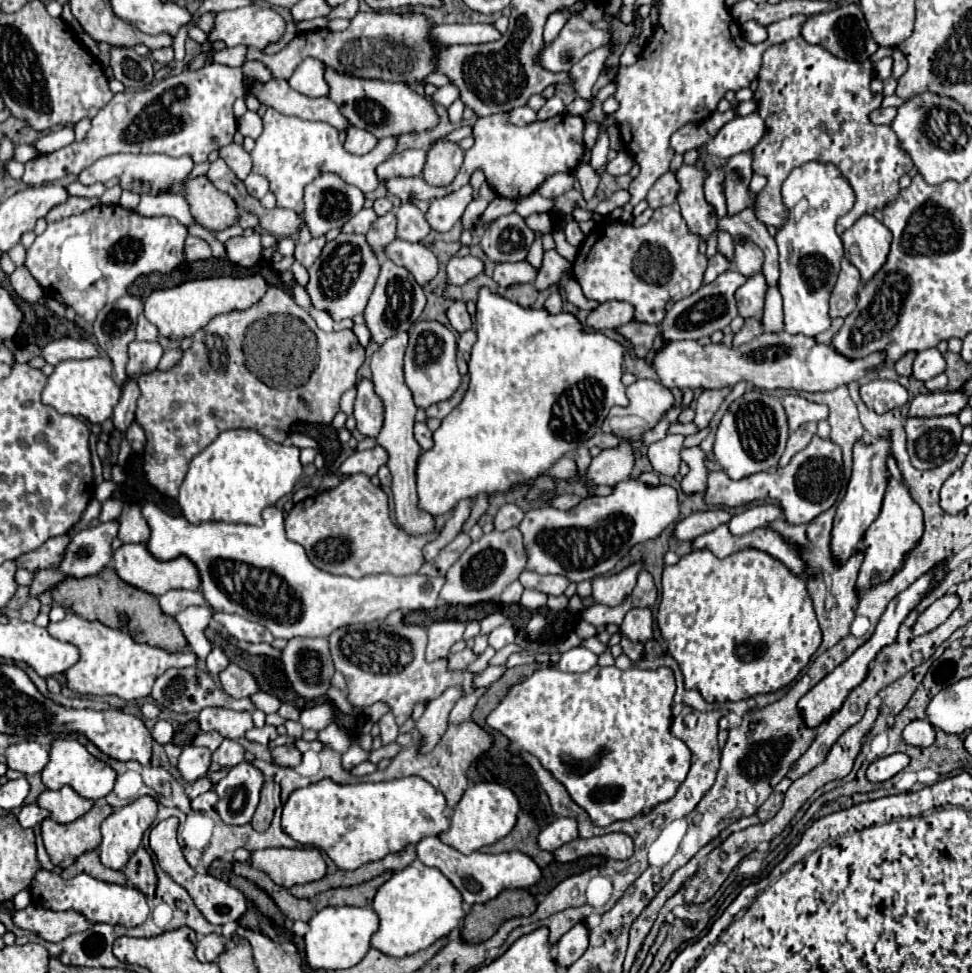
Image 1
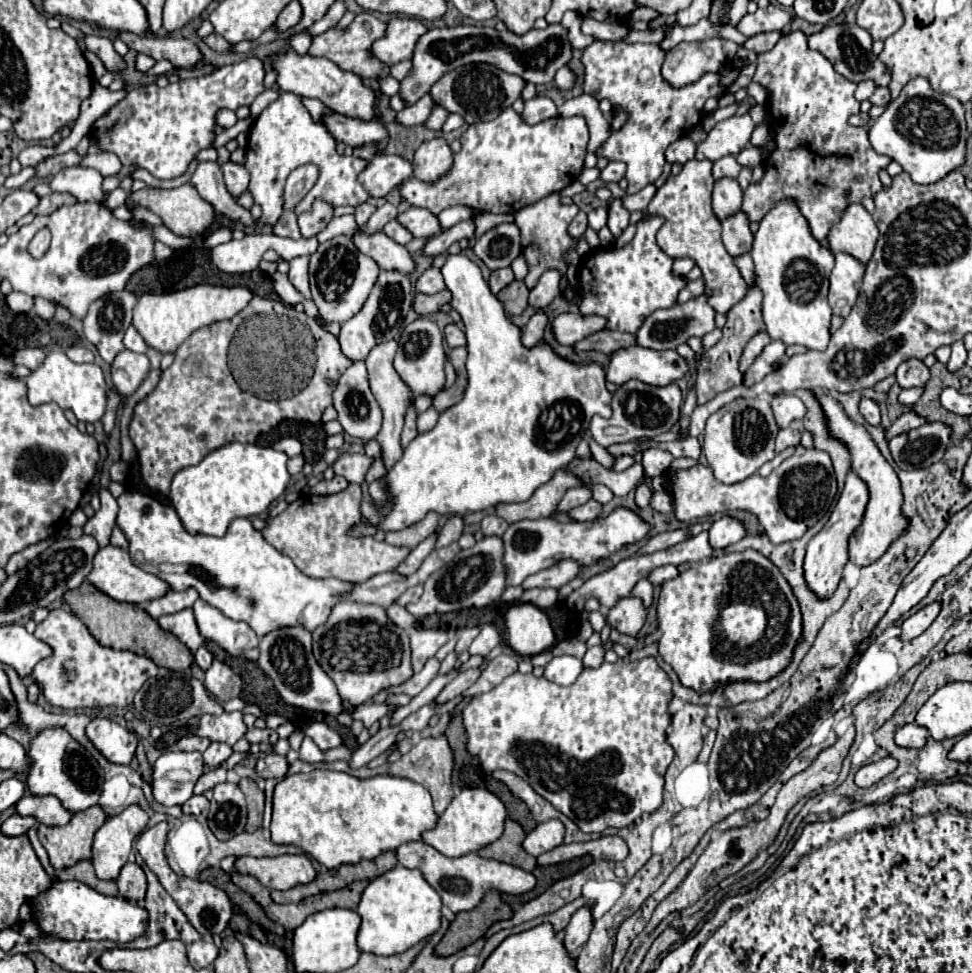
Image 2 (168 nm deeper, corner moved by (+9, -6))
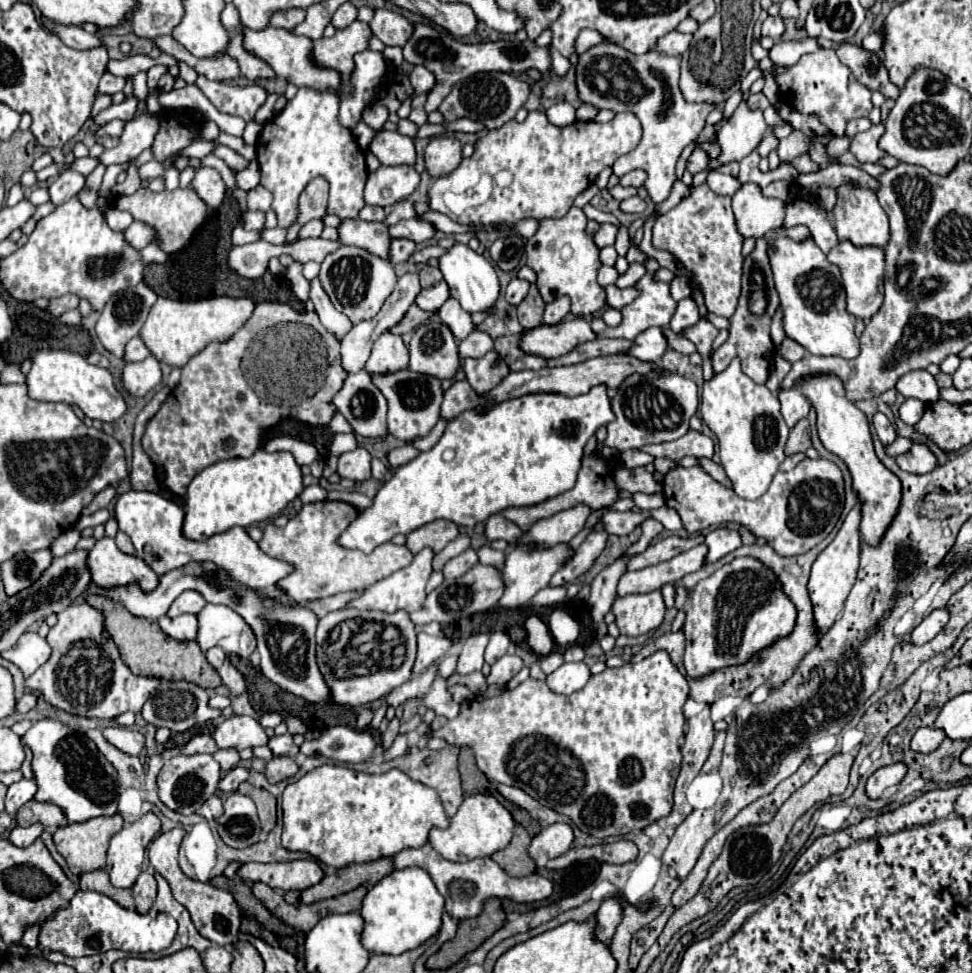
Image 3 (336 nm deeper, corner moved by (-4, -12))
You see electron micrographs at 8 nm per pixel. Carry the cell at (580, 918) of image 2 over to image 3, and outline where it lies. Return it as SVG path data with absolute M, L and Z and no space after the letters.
M605 899L595 915L595 939L607 945L615 933L615 927L621 921L621 915L623 909L619 899Z

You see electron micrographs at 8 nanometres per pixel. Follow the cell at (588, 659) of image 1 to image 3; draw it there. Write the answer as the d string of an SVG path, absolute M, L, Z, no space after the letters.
M563 663L557 671L547 675L547 685L555 693L571 695L581 687L585 687L589 677L591 677L591 671L585 663Z

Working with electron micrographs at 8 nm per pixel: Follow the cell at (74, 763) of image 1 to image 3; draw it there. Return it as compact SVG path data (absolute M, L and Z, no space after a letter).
M43 719L23 735L23 745L33 751L31 767L39 787L35 793L37 801L55 803L61 807L69 823L81 823L93 817L117 813L117 771L99 753L93 741L73 733L73 729L61 721Z

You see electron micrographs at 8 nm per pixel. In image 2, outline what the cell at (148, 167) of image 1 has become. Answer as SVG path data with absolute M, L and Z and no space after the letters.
M80 165L68 167L52 177L50 189L72 193L78 201L102 201L102 175Z

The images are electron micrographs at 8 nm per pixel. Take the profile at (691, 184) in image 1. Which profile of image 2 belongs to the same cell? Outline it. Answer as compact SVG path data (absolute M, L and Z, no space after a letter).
M688 161L678 175L670 175L668 181L656 191L650 201L644 219L664 217L664 225L656 233L656 241L660 249L672 257L682 259L690 257L702 271L702 279L706 283L706 299L716 313L730 311L742 295L746 295L746 281L734 265L734 259L728 255L722 243L722 225L712 211L710 195L712 195L712 163L710 161Z

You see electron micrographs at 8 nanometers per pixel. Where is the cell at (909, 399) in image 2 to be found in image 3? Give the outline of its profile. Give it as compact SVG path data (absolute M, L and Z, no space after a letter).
M907 399L899 407L899 417L901 417L903 423L915 425L923 417L923 409L925 409L925 403L923 401L919 401L919 399Z

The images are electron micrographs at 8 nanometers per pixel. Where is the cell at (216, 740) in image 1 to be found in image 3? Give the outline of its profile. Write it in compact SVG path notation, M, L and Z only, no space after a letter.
M197 735L193 737L185 747L183 747L183 753L185 755L197 755L197 753L215 753L217 751L217 745L213 741L211 735Z

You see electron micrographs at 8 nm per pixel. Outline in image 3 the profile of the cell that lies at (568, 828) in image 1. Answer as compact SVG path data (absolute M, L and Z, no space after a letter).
M555 823L533 837L529 855L537 859L537 851L543 851L549 859L555 859L567 853L567 849L571 849L571 843L573 843L573 829L567 823Z

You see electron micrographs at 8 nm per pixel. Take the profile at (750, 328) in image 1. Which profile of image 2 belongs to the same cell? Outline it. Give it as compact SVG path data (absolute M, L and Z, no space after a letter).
M748 285L746 295L742 297L742 301L738 301L728 313L726 313L726 325L722 327L722 337L720 341L710 347L708 351L702 353L702 359L698 363L698 375L696 375L696 395L698 395L698 405L708 403L710 399L714 399L718 393L742 383L742 373L738 369L740 365L740 357L742 351L746 347L746 343L758 333L764 331L764 323L762 323L762 311L760 311L760 303L762 303L762 291L758 285Z

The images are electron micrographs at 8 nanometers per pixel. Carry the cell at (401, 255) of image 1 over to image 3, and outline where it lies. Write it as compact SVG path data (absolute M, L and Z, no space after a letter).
M343 219L339 227L339 241L367 249L381 259L387 259L391 247L391 237L387 237L385 223L369 223L359 219Z

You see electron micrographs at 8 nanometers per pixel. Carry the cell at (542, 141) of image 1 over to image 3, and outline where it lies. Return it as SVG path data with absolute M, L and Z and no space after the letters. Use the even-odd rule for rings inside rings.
M531 111L523 123L517 123L513 119L507 125L489 131L475 143L475 153L469 159L463 159L461 165L447 177L435 179L427 193L429 207L465 225L499 225L517 223L529 217L563 217L573 205L575 197L583 193L605 167L611 167L621 155L633 151L639 139L641 125L633 113L617 113L615 119L611 119L609 123L575 121L567 127L555 127L547 121L543 111ZM503 169L513 173L513 181L509 187L499 187L495 181L495 175Z

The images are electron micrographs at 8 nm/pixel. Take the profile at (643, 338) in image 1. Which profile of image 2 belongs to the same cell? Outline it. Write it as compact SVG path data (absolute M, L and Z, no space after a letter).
M598 331L598 333L592 333L588 337L584 337L582 341L578 341L574 345L574 351L600 351L600 353L610 353L614 351L614 347L632 347L636 345L634 343L634 335L630 333L620 333L620 331Z

